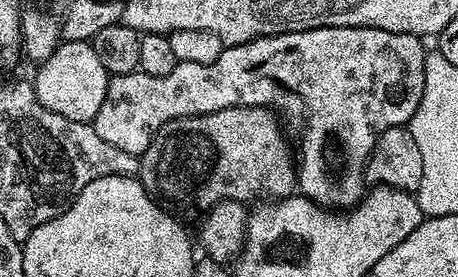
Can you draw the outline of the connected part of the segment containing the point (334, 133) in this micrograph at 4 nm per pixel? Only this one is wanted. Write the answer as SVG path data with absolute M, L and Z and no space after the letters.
M311 28L301 32L283 32L277 36L263 36L257 40L251 40L249 44L233 44L225 47L214 62L203 64L202 62L177 62L174 70L162 78L154 78L150 74L139 70L125 76L112 76L108 81L106 98L102 102L102 108L98 110L94 121L94 127L98 138L102 142L110 142L110 146L118 146L118 150L126 150L126 154L139 157L140 153L150 146L154 134L166 126L166 122L186 118L187 116L201 116L207 112L217 112L223 108L266 108L278 114L279 119L286 125L287 131L300 139L300 156L298 152L298 192L306 196L314 203L319 204L325 210L347 210L355 208L366 195L366 169L368 159L372 156L374 146L378 138L386 130L399 128L411 121L414 110L418 110L418 102L422 102L422 86L424 85L424 54L426 51L425 41L412 32L391 32L381 28Z

